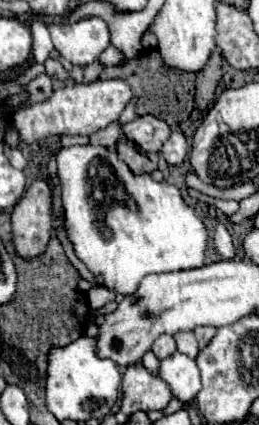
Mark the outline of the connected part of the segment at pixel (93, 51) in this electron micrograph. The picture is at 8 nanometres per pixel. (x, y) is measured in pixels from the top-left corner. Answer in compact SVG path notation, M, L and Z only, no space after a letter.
M88 17L74 25L48 25L54 47L72 65L90 65L110 45L108 25L100 17Z

